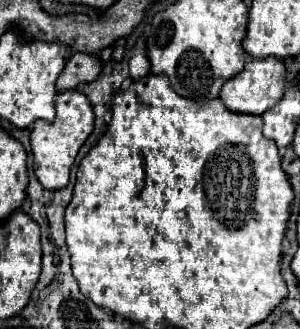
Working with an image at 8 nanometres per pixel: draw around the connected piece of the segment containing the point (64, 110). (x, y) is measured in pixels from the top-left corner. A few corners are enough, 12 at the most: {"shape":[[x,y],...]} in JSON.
{"shape":[[78,90],[58,94],[56,120],[30,134],[34,172],[46,190],[68,184],[94,130]]}

